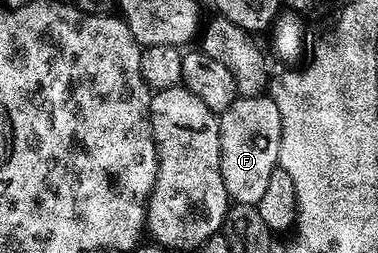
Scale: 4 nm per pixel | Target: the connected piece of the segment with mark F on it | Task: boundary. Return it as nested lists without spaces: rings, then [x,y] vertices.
[[[260,94],[243,98],[238,96],[231,108],[219,116],[219,168],[223,172],[223,188],[237,204],[256,206],[271,181],[271,172],[279,169],[279,144],[283,140],[283,120],[275,100]]]

